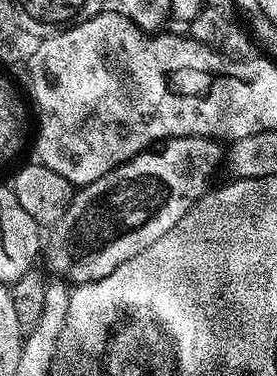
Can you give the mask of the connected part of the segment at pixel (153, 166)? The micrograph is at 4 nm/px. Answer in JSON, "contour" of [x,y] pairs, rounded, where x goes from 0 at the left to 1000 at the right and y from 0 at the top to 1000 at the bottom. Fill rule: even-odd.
{"contour":[[[614,370],[563,396],[509,402],[455,434],[433,434],[415,449],[401,449],[401,460],[357,471],[357,481],[289,500],[249,532],[227,577],[213,577],[213,588],[173,617],[170,644],[155,657],[159,718],[177,718],[191,729],[181,734],[249,758],[339,753],[415,726],[415,715],[430,715],[444,694],[473,694],[473,684],[491,684],[498,673],[516,673],[516,662],[560,652],[560,641],[574,641],[588,620],[617,620],[617,609],[632,609],[632,598],[661,588],[661,577],[704,545],[711,508],[744,505],[740,473],[755,455],[776,452],[801,431],[798,391],[801,383],[780,370]]]}

